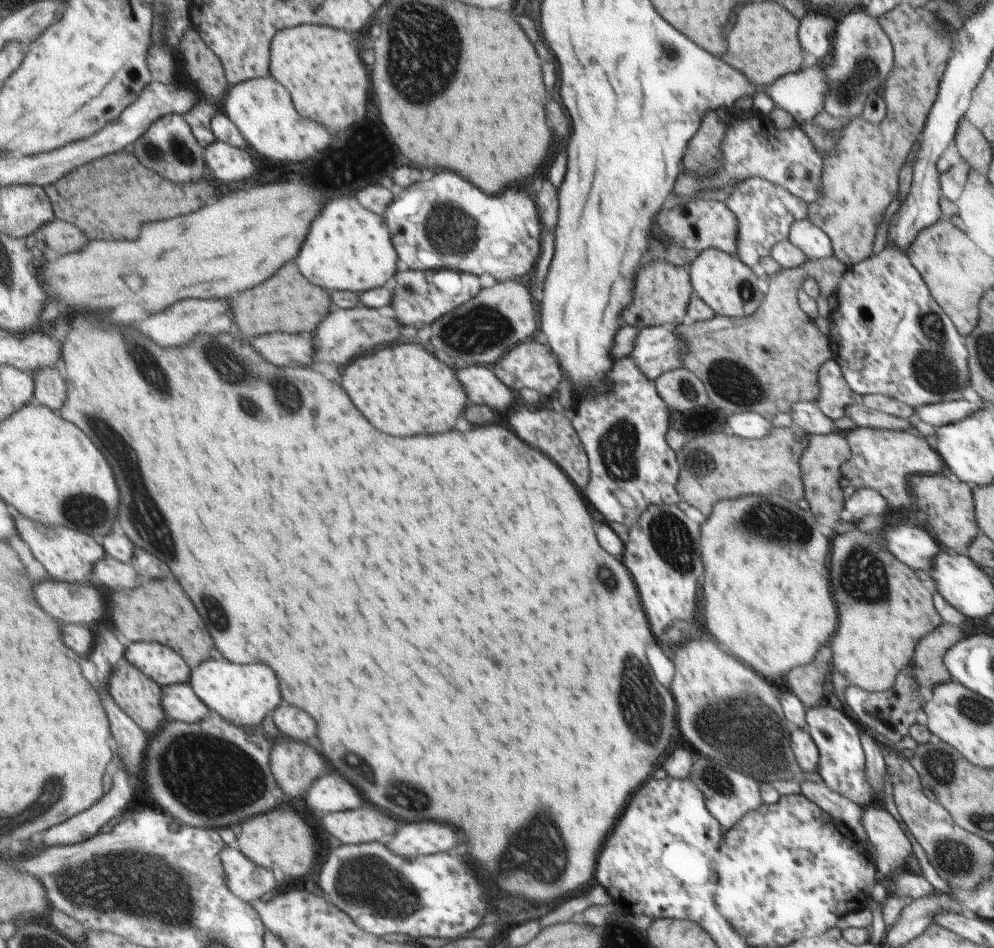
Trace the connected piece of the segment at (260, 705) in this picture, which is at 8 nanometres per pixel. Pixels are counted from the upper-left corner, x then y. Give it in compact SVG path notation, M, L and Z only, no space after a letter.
M211 659L199 664L197 668L192 668L189 685L196 690L201 700L212 708L214 714L248 729L261 725L261 722L283 702L279 678L267 664L243 666Z

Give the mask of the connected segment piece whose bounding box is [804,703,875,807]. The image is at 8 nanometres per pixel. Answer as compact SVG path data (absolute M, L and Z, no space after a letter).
M821 703L806 711L804 721L805 729L811 735L819 752L815 776L823 781L829 790L834 790L860 807L871 804L875 794L866 779L866 762L860 743L860 734L853 726L853 722L843 714L843 710L839 712L831 706L821 705Z

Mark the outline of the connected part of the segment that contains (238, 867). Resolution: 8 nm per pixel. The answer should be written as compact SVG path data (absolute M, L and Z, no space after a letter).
M236 844L226 845L221 853L229 888L239 898L253 904L277 888L273 869L259 866Z

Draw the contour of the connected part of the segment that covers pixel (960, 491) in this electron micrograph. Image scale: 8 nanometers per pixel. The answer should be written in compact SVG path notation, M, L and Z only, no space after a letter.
M947 471L930 475L913 475L909 477L908 487L914 496L915 510L921 510L928 516L928 521L920 522L921 525L929 530L941 548L948 552L959 550L975 538L978 526L975 526L971 490L967 483L959 482L955 475Z

